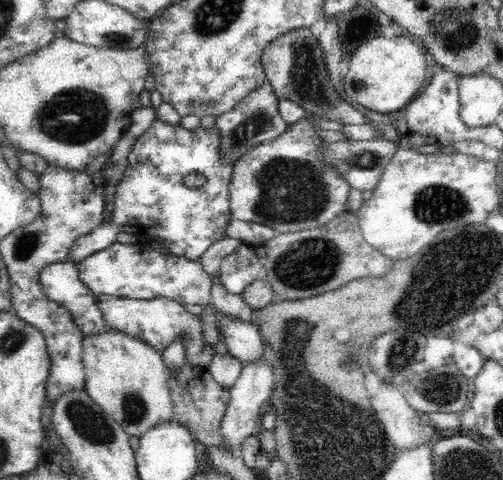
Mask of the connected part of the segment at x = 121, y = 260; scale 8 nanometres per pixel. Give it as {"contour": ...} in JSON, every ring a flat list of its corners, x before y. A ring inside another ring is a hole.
{"contour":[[117,242,84,258,76,268,84,286,96,297,110,295,147,301,164,297,179,302,182,306,196,304,204,307,211,303,213,279,199,261,189,261,173,254,161,255,149,245,124,245]]}

